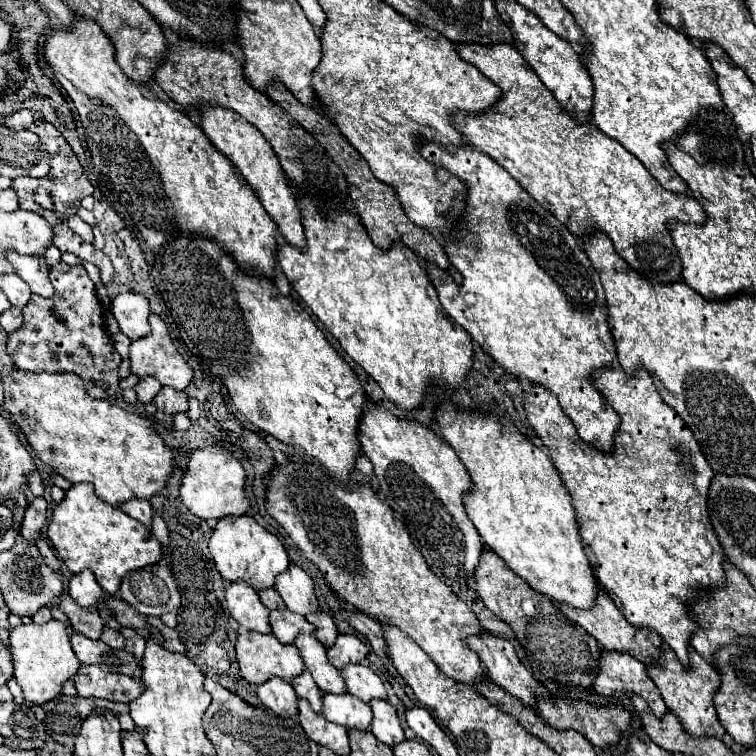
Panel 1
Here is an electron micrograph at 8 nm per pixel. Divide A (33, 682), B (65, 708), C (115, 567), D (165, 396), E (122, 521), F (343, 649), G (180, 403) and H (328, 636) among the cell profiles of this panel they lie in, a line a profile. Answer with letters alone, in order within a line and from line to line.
A
B
C E
D G
F
H

